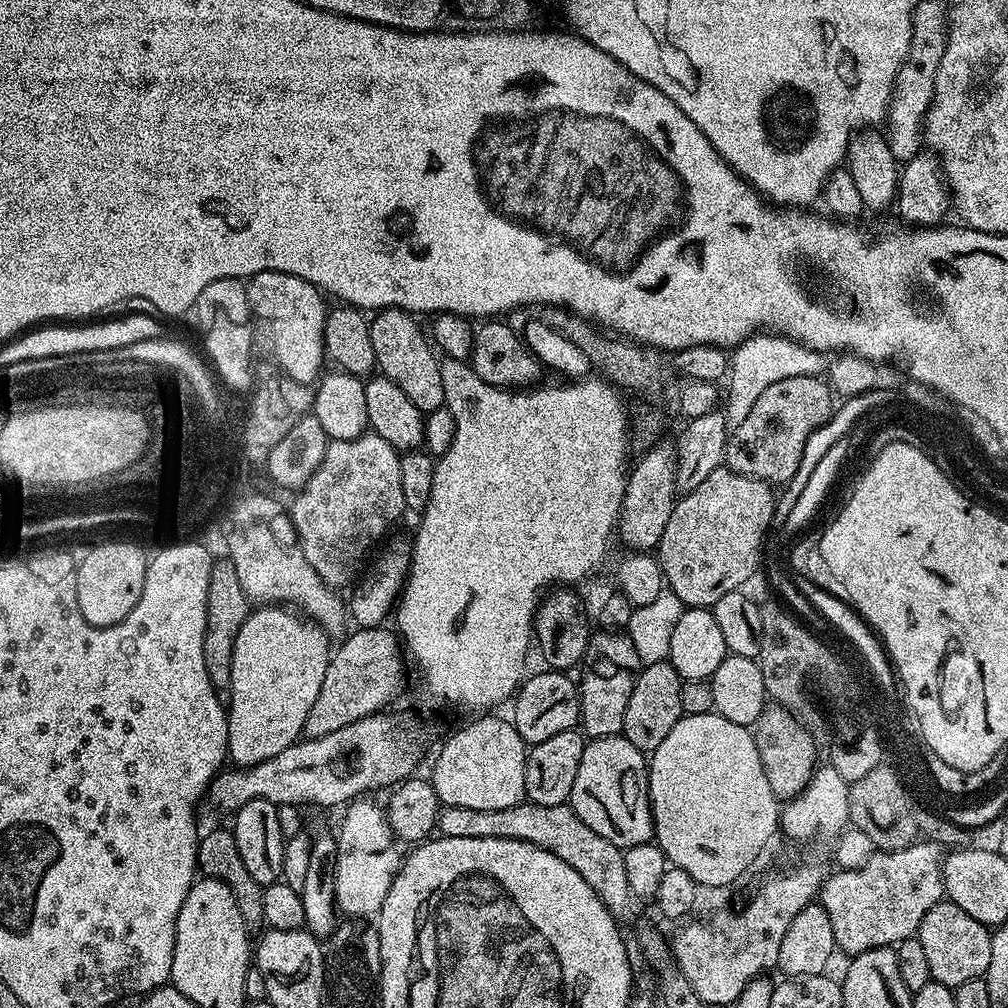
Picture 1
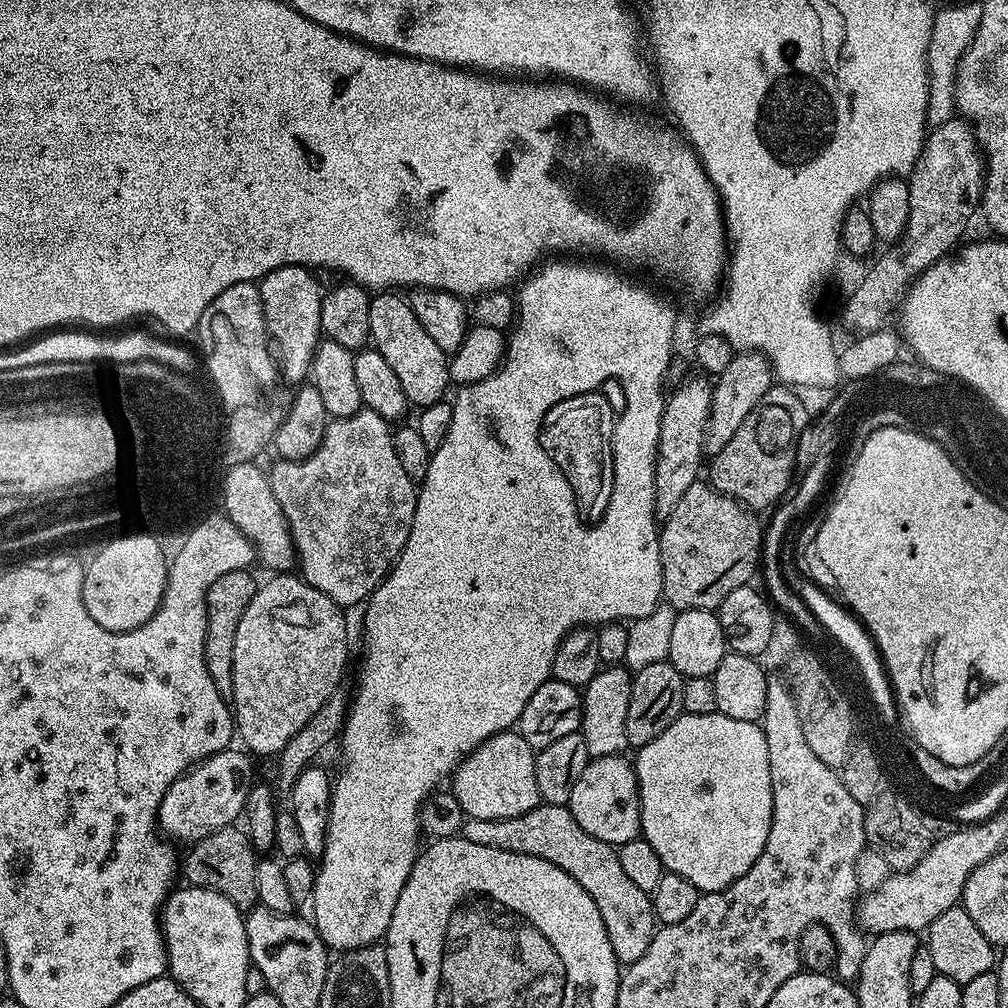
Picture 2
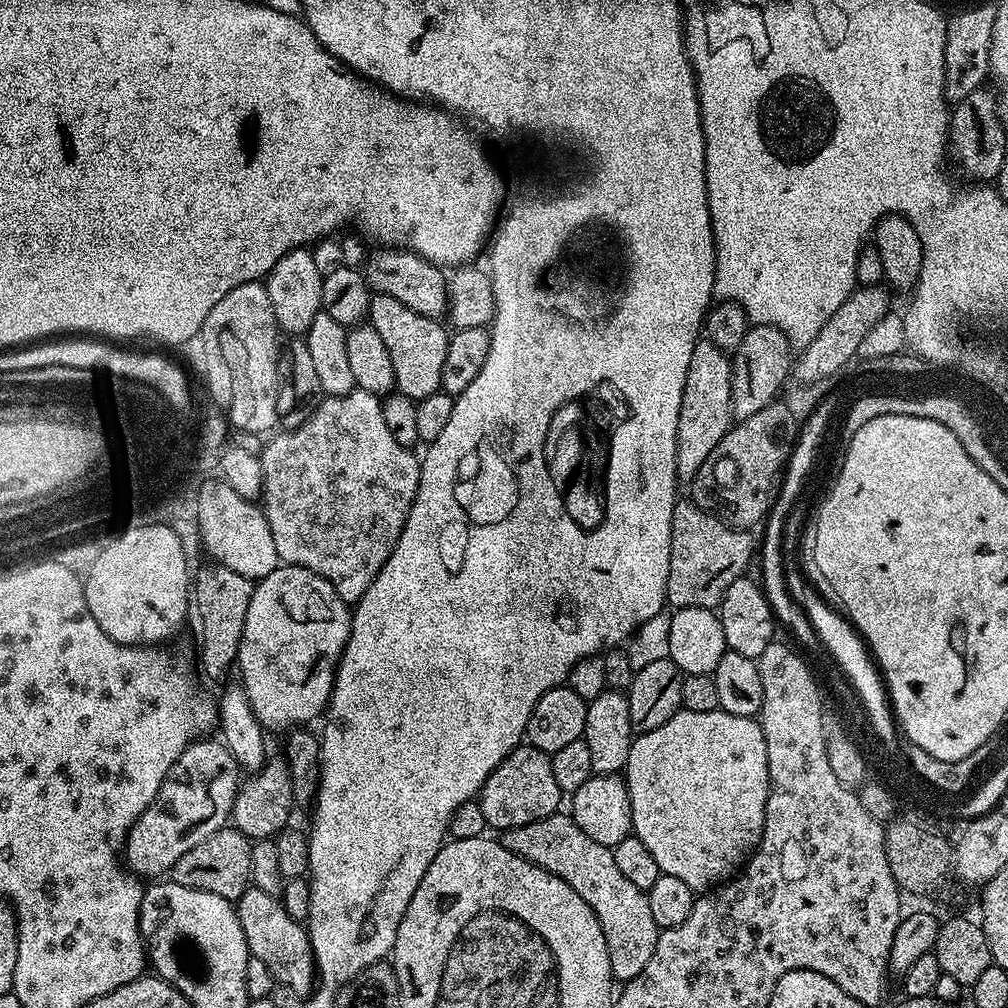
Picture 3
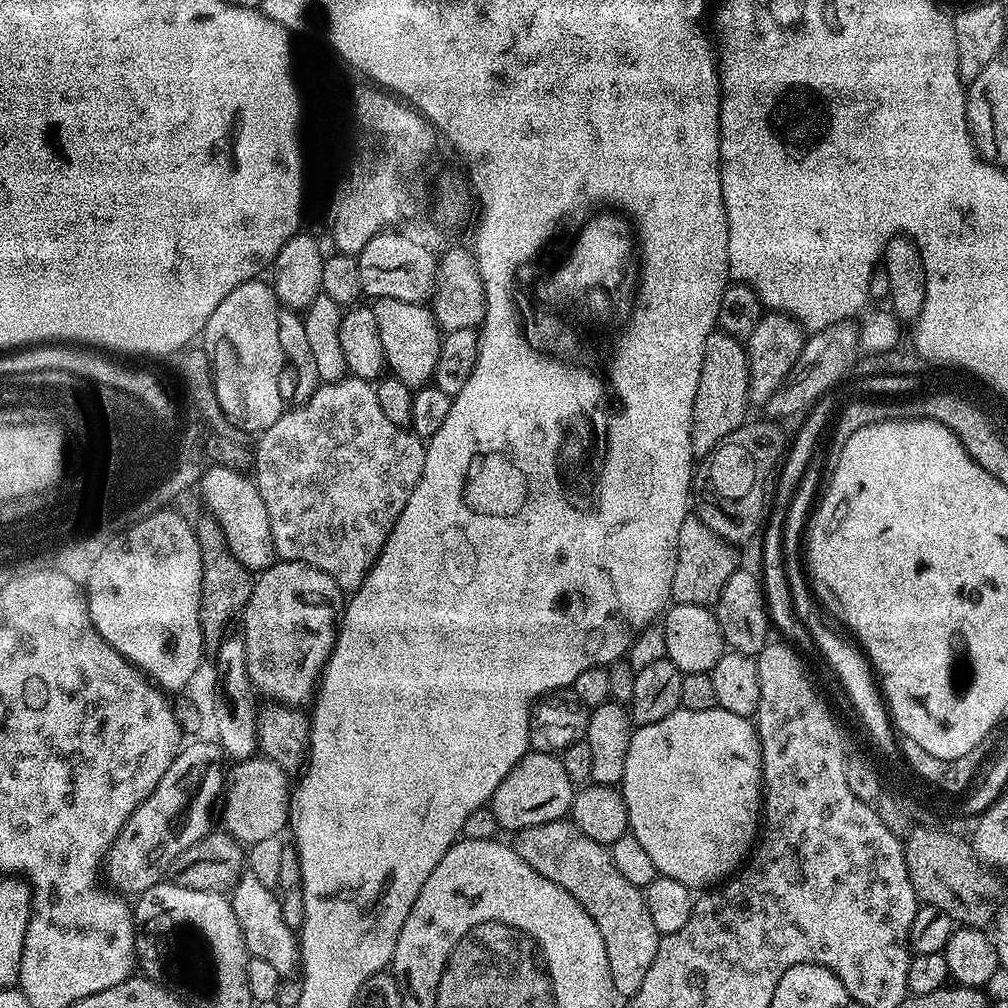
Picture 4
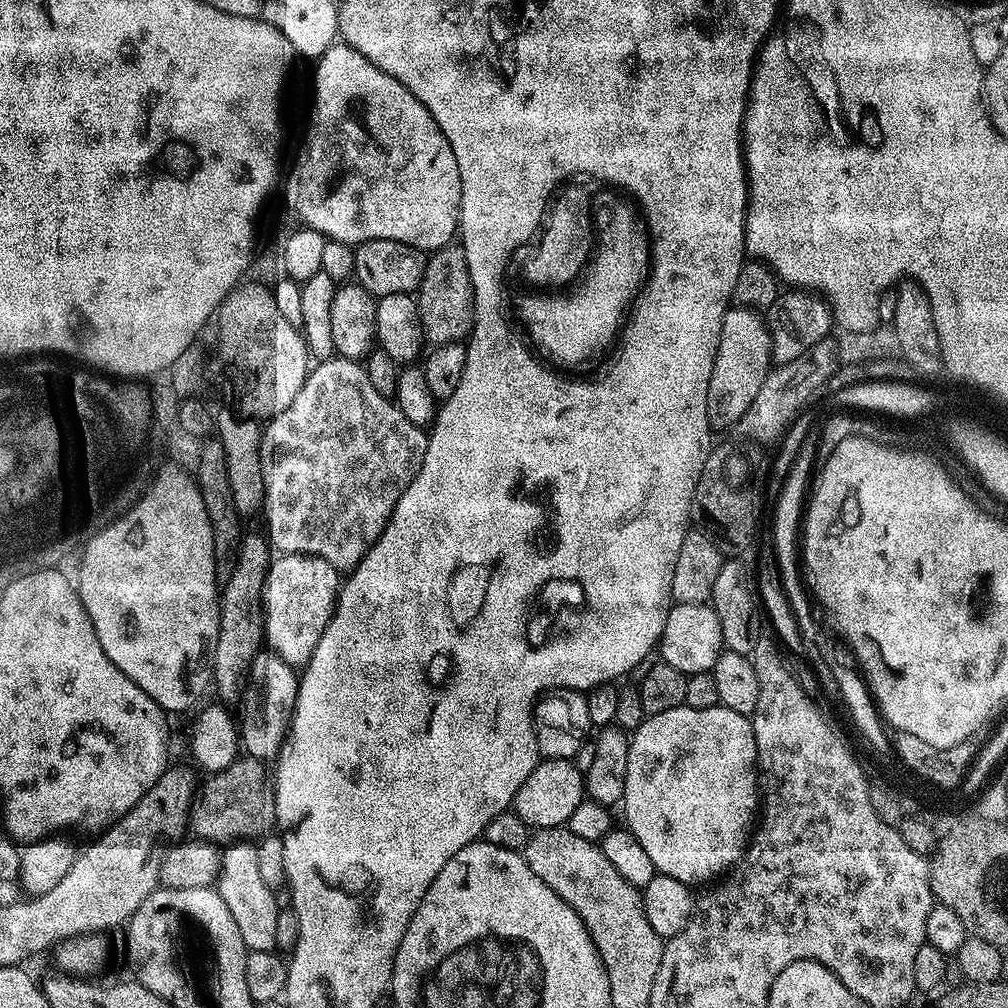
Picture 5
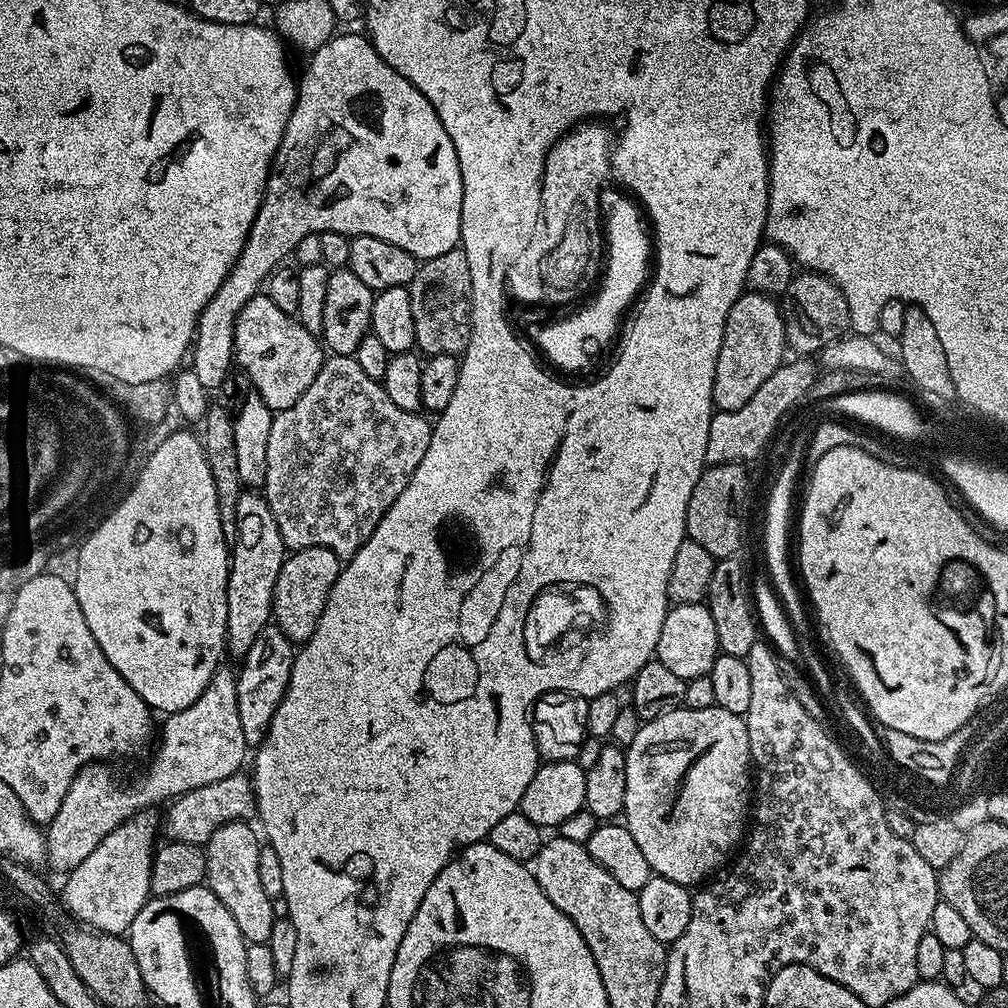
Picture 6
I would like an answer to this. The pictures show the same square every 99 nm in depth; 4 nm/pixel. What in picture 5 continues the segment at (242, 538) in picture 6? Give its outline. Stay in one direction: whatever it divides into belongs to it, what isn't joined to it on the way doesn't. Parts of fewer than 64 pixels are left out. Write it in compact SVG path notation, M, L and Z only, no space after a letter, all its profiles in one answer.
M245 535L239 541L232 575L223 583L220 593L220 629L212 655L212 684L223 703L235 705L244 694L244 683L254 658L265 643L264 638L264 583L268 577L270 545L263 535Z

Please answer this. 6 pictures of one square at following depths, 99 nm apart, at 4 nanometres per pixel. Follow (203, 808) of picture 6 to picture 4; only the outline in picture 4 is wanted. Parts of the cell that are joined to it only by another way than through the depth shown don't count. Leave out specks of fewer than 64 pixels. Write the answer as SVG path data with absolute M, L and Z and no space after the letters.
M259 754L250 760L235 761L227 769L226 783L222 793L222 807L218 812L219 819L220 816L224 819L223 831L244 846L262 842L262 838L280 836L285 831L288 822L289 799L289 773L284 772L274 762L264 759Z

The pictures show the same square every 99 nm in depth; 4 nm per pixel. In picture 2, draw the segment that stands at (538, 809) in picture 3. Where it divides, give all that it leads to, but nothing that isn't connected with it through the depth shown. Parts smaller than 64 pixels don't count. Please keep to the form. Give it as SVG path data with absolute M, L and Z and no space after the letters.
M509 730L494 734L486 742L482 742L463 762L456 767L450 777L450 791L458 798L458 806L462 806L465 817L474 818L518 818L518 814L526 814L526 810L534 810L541 804L538 778L536 777L536 752L520 736L519 731Z

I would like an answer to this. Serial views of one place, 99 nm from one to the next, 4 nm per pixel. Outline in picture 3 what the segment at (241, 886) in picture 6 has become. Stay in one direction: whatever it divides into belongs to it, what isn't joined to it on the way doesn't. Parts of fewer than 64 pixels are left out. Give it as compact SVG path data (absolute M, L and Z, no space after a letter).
M249 886L245 890L242 898L235 901L234 907L250 955L262 958L262 962L270 966L270 974L274 974L281 989L289 988L294 995L300 996L299 998L307 997L318 980L316 959L312 953L307 927L301 921L290 918L290 914L286 914L284 905L277 897L266 894L266 890L258 890L254 886Z

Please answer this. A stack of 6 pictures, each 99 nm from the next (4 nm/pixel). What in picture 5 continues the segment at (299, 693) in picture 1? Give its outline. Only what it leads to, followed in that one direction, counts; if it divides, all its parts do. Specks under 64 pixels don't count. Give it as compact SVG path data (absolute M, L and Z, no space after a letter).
M280 554L269 563L264 583L264 638L282 662L291 666L308 663L336 608L341 583L341 573L317 556Z

